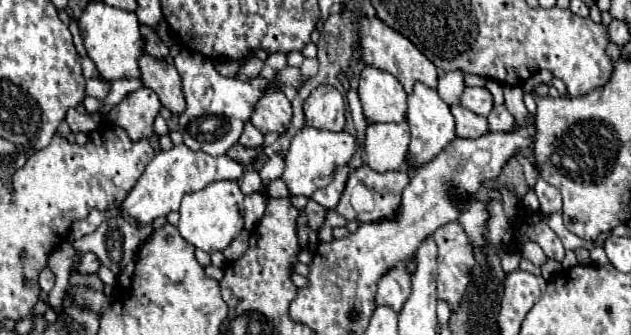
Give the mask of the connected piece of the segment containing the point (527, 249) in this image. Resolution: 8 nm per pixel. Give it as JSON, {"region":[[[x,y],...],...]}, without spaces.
{"region":[[[526,242],[526,244],[524,244],[522,256],[524,256],[526,260],[530,260],[534,266],[542,266],[542,264],[548,260],[546,254],[540,250],[540,246],[536,246],[534,242]]]}

